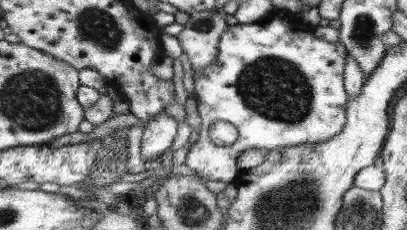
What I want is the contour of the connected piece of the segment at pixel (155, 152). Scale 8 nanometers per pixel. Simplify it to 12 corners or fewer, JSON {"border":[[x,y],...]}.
{"border":[[158,113],[144,125],[141,157],[160,159],[178,135],[178,121]]}

